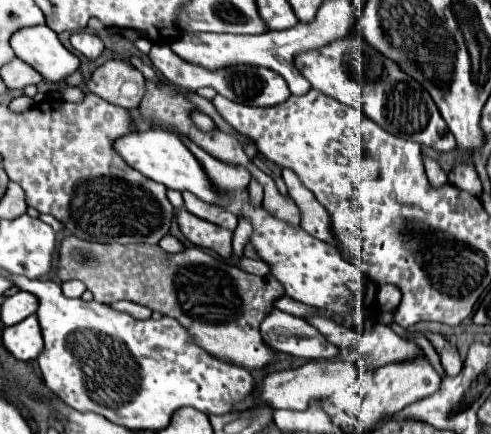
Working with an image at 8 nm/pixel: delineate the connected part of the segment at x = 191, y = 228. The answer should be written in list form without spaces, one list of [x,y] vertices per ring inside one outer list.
[[[182,208],[176,210],[176,222],[178,222],[178,228],[182,230],[182,234],[186,236],[186,240],[190,240],[194,246],[214,250],[222,258],[232,256],[232,232],[228,232],[220,226],[204,224],[204,220],[188,214]]]

